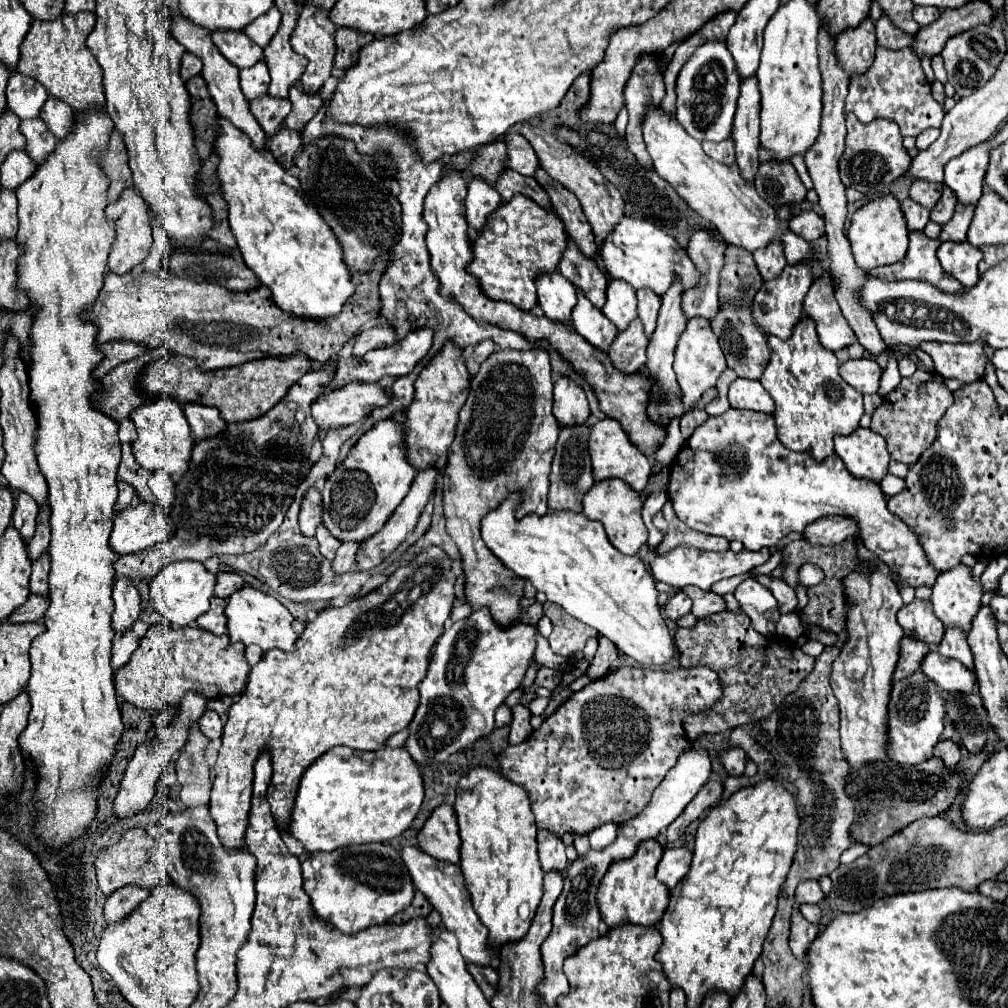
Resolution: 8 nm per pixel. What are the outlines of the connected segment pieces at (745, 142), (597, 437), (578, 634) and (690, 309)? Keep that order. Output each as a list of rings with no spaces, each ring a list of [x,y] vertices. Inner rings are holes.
[[[749,76],[741,82],[741,96],[737,100],[737,114],[733,122],[733,140],[737,150],[737,164],[741,176],[753,180],[759,160],[759,112],[761,112],[761,92],[757,76]]]
[[[613,418],[599,420],[591,426],[591,436],[589,436],[589,456],[593,464],[593,476],[595,480],[603,478],[621,478],[625,480],[631,488],[637,492],[647,486],[649,474],[651,474],[651,464],[643,452],[637,450],[637,446],[631,444],[627,432],[621,428],[621,424]]]
[[[545,602],[543,612],[553,622],[553,632],[549,636],[549,644],[551,644],[553,652],[559,656],[567,658],[567,656],[573,656],[575,652],[581,652],[585,648],[587,638],[597,634],[593,628],[573,620],[573,616],[569,616],[561,606],[557,606],[553,602]]]
[[[699,228],[695,230],[695,234],[689,238],[689,246],[687,246],[687,254],[693,260],[693,264],[699,270],[699,280],[693,288],[689,288],[683,294],[683,308],[685,314],[689,318],[701,316],[701,318],[713,318],[717,314],[719,308],[719,278],[721,278],[721,270],[725,266],[725,250],[727,250],[727,242],[725,240],[717,240],[717,236],[707,230],[707,228]]]

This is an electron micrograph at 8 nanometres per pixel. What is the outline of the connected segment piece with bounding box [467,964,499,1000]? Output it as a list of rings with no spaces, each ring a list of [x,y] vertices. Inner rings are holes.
[[[469,964],[467,970],[471,972],[471,976],[475,978],[475,982],[477,982],[479,988],[483,990],[485,998],[491,1000],[491,998],[497,994],[497,990],[499,990],[499,988],[497,988],[497,982],[499,982],[497,970],[493,970],[493,968],[477,968],[477,966],[473,966],[473,964]]]

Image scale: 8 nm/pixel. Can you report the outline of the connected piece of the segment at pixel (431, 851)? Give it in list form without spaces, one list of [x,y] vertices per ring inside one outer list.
[[[449,804],[437,806],[429,816],[429,820],[425,822],[425,826],[421,828],[417,840],[419,848],[425,850],[429,856],[443,862],[459,864],[461,840],[459,840],[459,826],[453,806]]]

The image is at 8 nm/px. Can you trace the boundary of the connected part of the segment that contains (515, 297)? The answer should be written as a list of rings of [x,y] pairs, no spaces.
[[[517,194],[511,202],[503,202],[495,212],[487,216],[485,226],[473,242],[473,260],[467,272],[477,278],[481,292],[491,300],[511,302],[521,310],[531,310],[537,302],[535,276],[541,268],[557,268],[561,252],[565,250],[565,226],[557,214],[547,212],[531,198]]]

